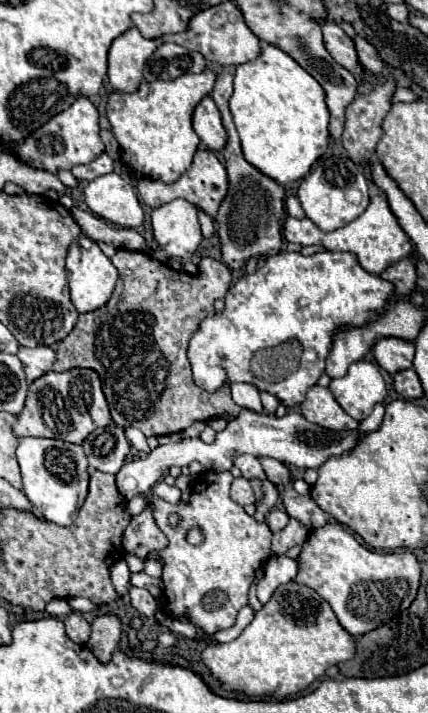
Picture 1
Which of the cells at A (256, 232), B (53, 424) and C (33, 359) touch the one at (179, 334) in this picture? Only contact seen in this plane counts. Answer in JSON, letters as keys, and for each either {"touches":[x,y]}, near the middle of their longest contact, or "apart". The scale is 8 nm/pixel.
{"A":{"touches":[227,265]},"B":{"touches":[99,382]},"C":{"touches":[55,359]}}

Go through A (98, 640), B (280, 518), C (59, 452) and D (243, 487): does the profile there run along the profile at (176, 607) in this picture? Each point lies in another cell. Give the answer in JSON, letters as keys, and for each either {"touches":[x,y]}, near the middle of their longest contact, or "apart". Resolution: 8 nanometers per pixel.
{"A":"apart","B":{"touches":[269,527]},"C":"apart","D":{"touches":[231,497]}}

